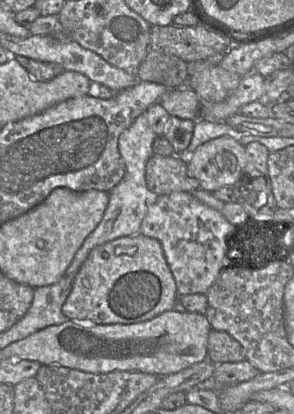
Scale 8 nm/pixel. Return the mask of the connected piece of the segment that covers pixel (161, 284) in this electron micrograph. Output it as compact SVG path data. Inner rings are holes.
M140 233L122 236L93 248L80 266L62 305L68 320L87 324L130 324L172 310L178 290L161 243Z

